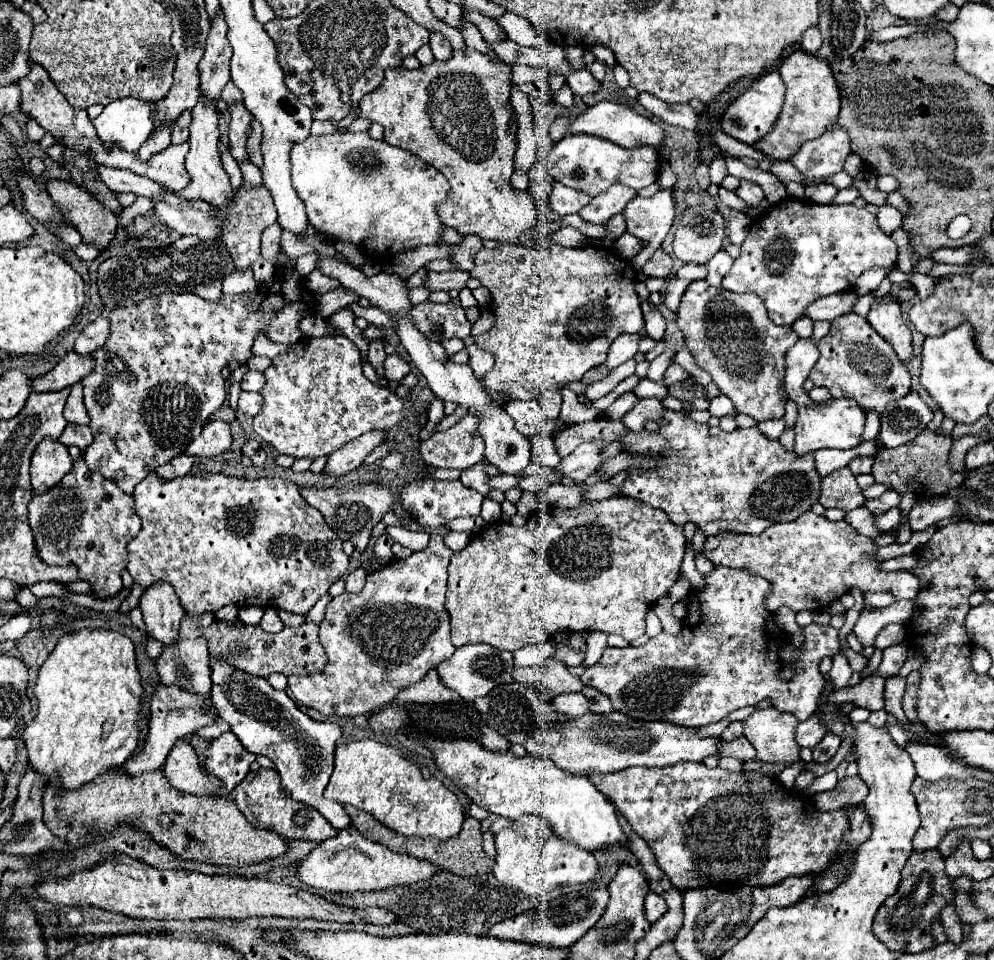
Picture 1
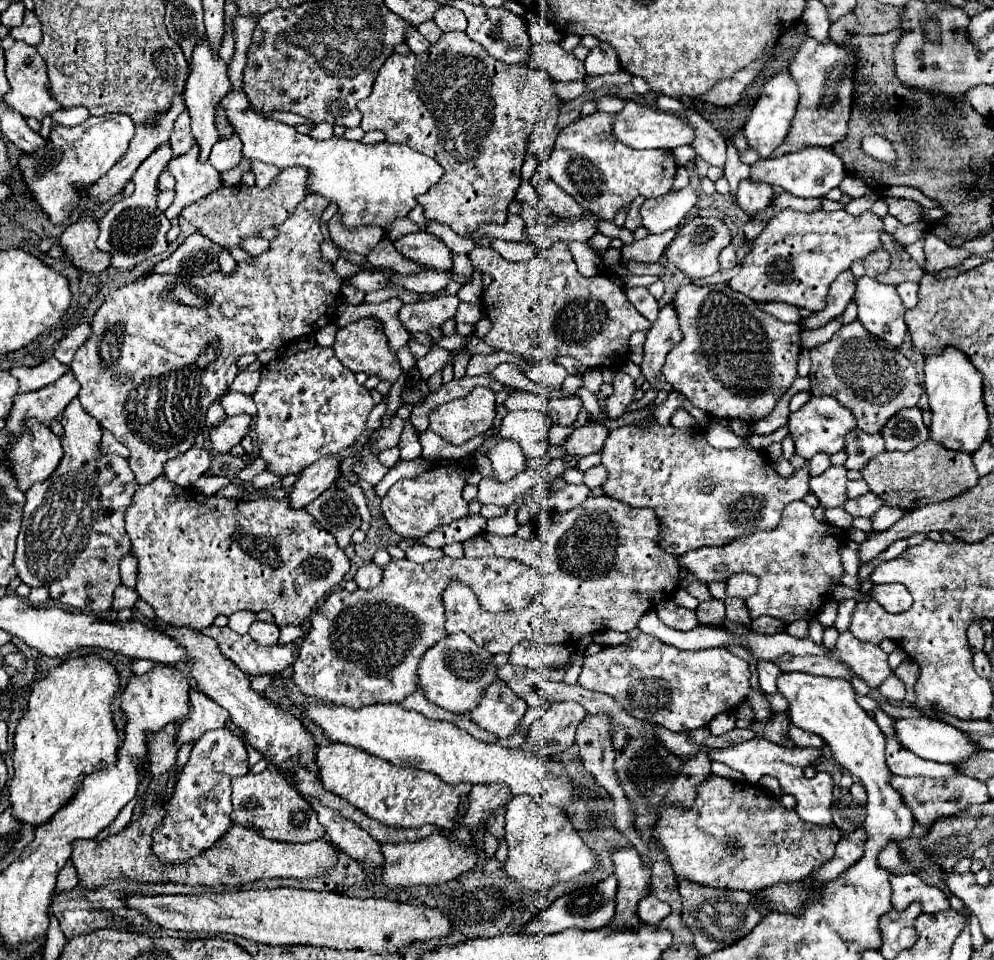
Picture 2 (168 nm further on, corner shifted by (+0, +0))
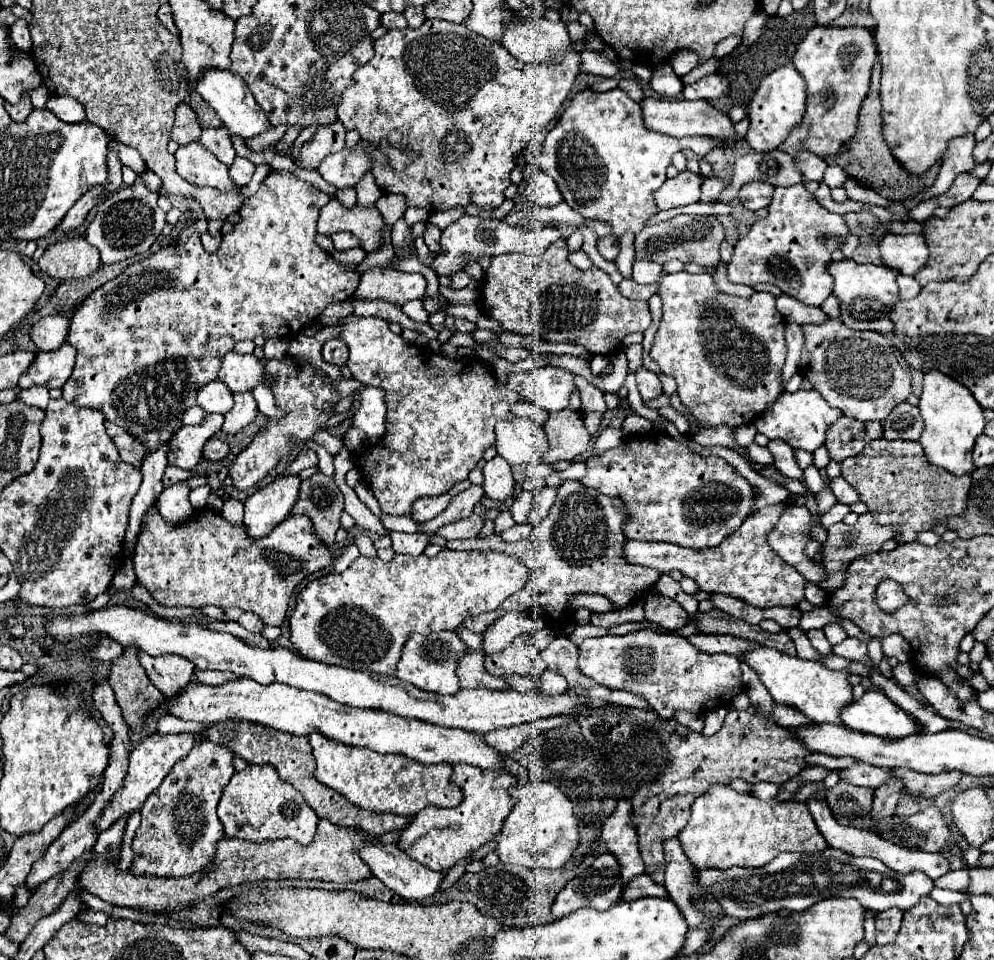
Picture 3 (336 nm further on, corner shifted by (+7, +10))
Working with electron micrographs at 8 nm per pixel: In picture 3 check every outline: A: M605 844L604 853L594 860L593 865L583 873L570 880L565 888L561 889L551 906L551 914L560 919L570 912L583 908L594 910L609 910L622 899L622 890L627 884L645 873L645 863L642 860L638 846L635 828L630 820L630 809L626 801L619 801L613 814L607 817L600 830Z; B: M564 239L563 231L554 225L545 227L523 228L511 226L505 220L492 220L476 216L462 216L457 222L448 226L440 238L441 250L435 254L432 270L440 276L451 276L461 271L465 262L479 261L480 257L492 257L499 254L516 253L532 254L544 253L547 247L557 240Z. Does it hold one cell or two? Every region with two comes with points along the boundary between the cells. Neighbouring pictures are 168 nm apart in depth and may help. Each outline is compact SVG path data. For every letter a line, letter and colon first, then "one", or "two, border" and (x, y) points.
A: two, border (606, 851), (615, 858), (619, 866), (619, 876), (623, 887)
B: one

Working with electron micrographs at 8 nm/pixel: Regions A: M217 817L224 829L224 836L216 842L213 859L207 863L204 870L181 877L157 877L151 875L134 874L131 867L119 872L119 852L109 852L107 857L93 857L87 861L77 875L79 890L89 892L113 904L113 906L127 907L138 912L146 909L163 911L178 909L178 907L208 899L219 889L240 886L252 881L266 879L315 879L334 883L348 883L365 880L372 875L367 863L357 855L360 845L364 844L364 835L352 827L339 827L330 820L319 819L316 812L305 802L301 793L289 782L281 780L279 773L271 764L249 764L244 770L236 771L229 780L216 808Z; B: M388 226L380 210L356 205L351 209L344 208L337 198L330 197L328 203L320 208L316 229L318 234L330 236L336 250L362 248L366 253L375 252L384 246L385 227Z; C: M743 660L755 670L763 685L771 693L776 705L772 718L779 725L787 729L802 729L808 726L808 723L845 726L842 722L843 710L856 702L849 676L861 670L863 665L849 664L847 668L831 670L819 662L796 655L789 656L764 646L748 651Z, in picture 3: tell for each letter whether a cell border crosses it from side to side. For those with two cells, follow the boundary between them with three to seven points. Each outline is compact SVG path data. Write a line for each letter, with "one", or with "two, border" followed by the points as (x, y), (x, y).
A: two, border (320, 819), (313, 837), (307, 844), (302, 844), (291, 837), (258, 842), (224, 835)
B: two, border (330, 236), (336, 231), (350, 231), (360, 241), (362, 247)
C: two, border (776, 705), (789, 705), (792, 708), (796, 708), (808, 722)

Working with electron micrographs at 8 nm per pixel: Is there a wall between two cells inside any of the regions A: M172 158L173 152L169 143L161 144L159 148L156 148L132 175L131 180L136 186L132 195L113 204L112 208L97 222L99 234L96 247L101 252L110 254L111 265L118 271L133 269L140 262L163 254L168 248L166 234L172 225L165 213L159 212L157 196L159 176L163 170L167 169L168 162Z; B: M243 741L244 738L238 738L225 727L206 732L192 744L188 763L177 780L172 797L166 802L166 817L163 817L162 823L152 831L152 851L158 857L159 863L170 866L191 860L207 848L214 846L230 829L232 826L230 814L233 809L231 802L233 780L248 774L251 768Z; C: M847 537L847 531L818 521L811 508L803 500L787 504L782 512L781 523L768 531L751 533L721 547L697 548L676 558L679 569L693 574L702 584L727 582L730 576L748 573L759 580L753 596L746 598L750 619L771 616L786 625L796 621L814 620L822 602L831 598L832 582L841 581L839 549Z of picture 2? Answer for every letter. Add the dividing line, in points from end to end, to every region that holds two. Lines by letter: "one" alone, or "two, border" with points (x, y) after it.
A: one
B: one
C: one

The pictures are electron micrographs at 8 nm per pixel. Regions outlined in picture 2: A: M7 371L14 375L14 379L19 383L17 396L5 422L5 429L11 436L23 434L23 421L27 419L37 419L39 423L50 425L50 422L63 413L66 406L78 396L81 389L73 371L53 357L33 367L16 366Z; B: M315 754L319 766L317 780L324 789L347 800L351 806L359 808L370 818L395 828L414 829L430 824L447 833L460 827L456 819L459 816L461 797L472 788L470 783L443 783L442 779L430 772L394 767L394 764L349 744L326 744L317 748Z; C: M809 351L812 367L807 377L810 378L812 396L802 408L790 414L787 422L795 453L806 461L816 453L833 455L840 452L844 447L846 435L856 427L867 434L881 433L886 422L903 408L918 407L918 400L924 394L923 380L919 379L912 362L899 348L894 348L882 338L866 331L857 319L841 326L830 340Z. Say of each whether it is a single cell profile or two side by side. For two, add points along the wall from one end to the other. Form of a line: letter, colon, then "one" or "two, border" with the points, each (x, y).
A: two, border (69, 369), (57, 380), (44, 387), (17, 394)
B: one
C: two, border (812, 396), (831, 395), (849, 410), (857, 426)

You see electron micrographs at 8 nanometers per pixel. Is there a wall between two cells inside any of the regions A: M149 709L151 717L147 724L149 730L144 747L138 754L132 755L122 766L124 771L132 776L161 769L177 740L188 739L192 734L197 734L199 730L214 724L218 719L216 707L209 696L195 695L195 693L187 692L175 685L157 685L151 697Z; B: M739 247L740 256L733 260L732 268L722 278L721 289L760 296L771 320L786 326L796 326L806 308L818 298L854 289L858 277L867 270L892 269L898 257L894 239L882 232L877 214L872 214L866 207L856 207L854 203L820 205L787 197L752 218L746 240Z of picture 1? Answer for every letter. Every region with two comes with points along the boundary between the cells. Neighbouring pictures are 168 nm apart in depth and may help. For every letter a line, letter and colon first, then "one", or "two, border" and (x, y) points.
A: one
B: one

